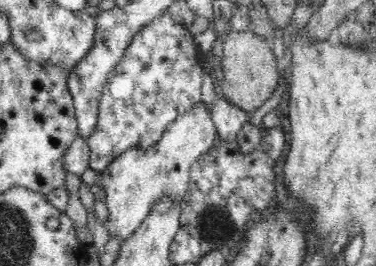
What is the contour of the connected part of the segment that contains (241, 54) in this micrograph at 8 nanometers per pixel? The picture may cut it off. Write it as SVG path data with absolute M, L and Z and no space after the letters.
M231 31L222 41L223 57L218 63L223 97L241 110L254 112L269 99L279 85L279 71L272 45L261 36L247 31Z

